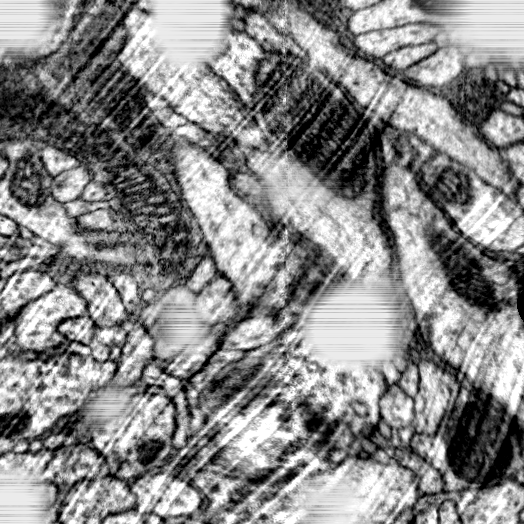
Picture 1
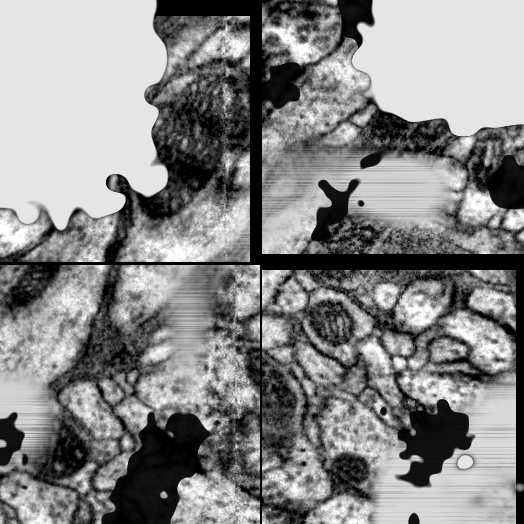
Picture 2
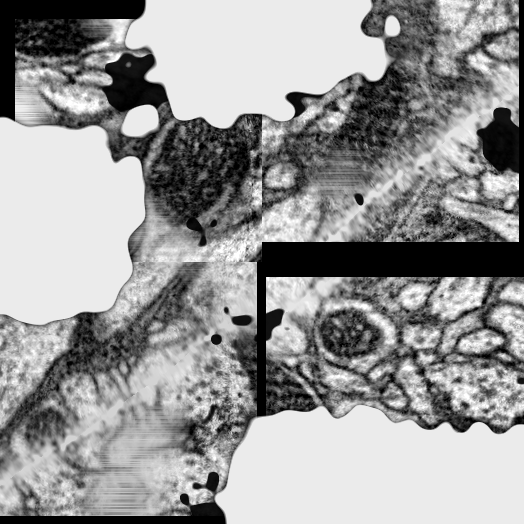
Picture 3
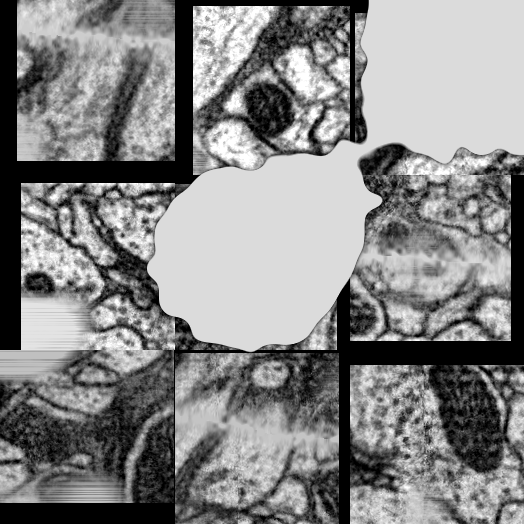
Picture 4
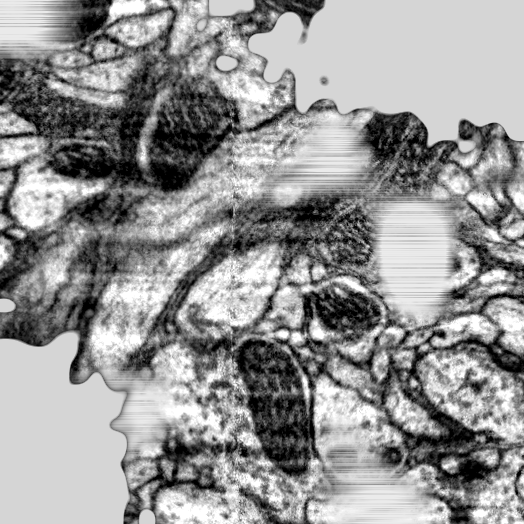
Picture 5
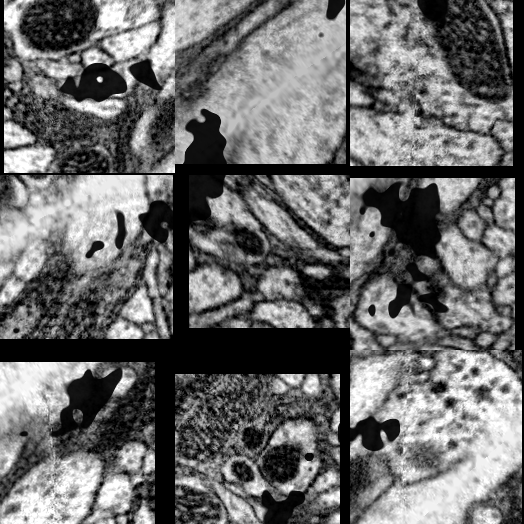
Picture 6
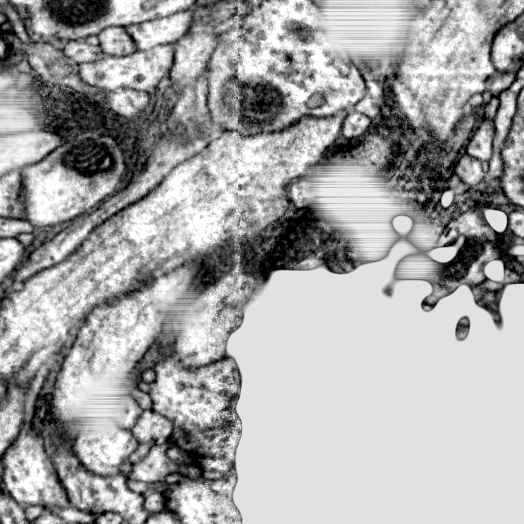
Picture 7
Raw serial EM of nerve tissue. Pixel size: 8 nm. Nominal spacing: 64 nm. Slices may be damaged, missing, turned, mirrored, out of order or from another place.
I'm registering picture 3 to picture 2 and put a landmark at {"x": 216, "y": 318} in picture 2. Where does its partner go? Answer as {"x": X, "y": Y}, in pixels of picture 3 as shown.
{"x": 202, "y": 319}

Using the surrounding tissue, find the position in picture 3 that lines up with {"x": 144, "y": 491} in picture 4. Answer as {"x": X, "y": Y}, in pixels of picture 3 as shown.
{"x": 163, "y": 190}

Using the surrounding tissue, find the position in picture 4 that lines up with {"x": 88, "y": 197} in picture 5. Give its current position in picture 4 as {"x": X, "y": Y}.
{"x": 93, "y": 14}

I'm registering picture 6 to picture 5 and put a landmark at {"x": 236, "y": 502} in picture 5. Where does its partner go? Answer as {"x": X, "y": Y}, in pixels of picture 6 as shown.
{"x": 411, "y": 124}

